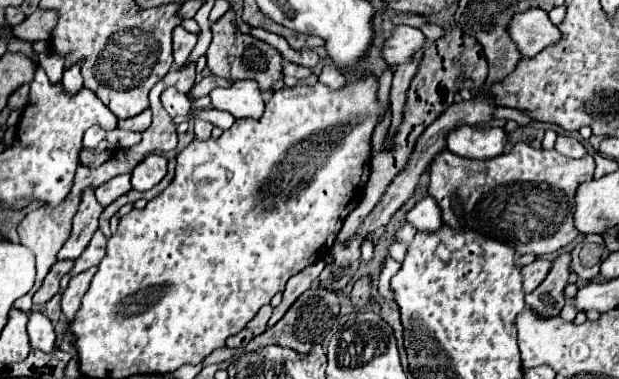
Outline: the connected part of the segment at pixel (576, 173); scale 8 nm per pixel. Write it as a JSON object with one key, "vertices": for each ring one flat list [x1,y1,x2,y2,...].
{"vertices":[[517,143,511,153,487,161,457,157,443,149,429,165,427,191,441,207,443,221,451,227,457,229,461,225,451,209,451,191,457,191,463,205,465,227,505,241,521,255,545,255,563,249,575,239,575,187,579,183,591,181,593,171,595,161,591,155,571,159,557,153,555,149,533,149,527,143]]}

